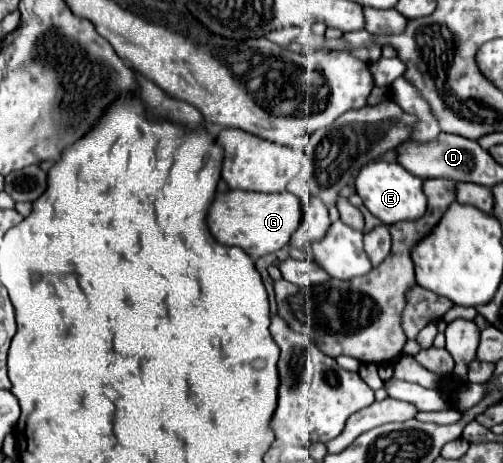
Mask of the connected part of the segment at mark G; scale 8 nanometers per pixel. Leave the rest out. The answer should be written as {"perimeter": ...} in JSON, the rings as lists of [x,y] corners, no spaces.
{"perimeter":[[[227,191],[215,193],[209,213],[207,227],[217,243],[229,247],[241,247],[251,259],[279,251],[289,243],[291,235],[301,225],[303,211],[299,199],[293,193],[253,193],[253,191]]]}

